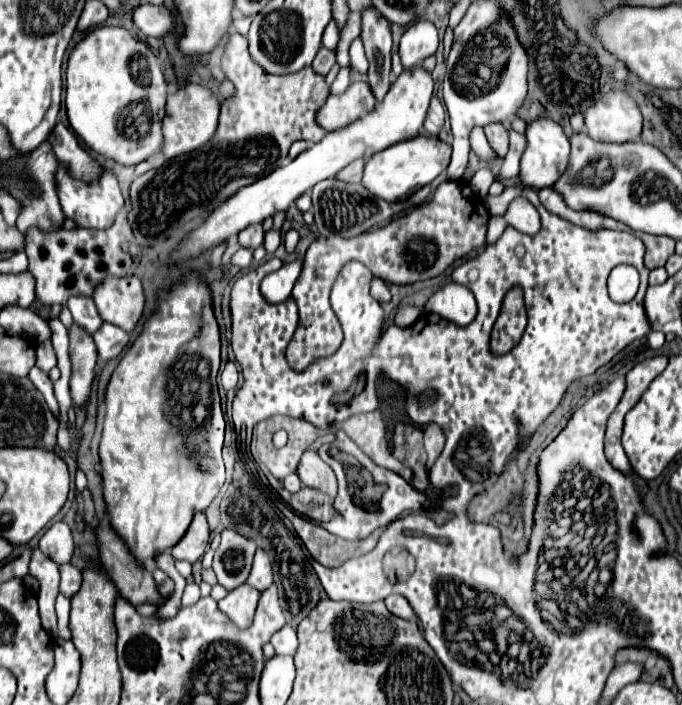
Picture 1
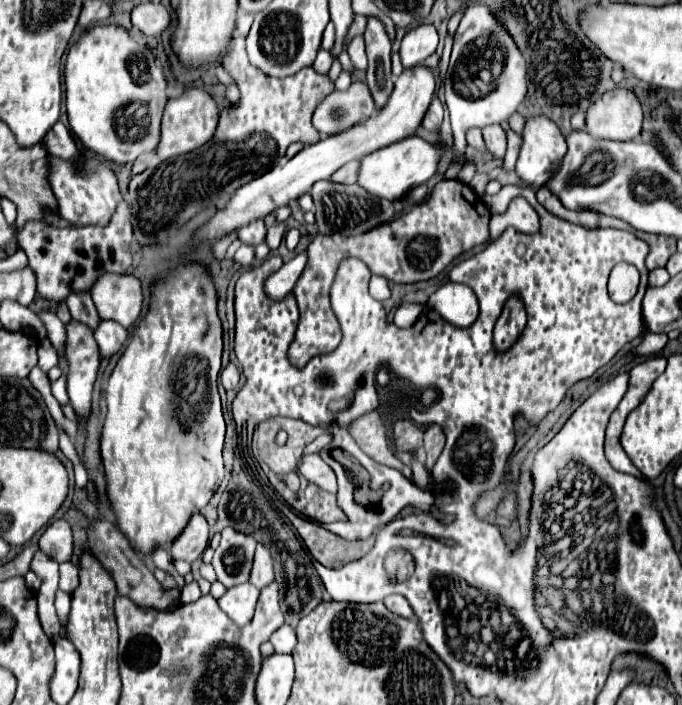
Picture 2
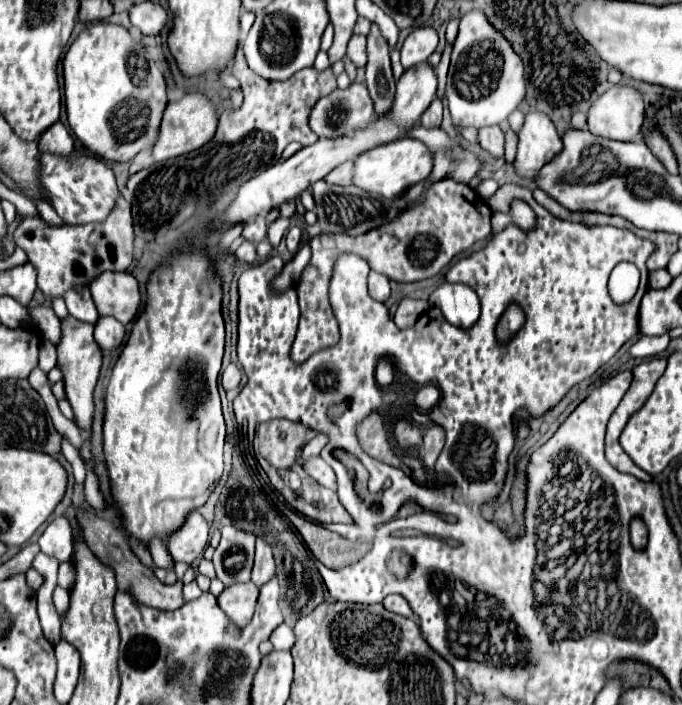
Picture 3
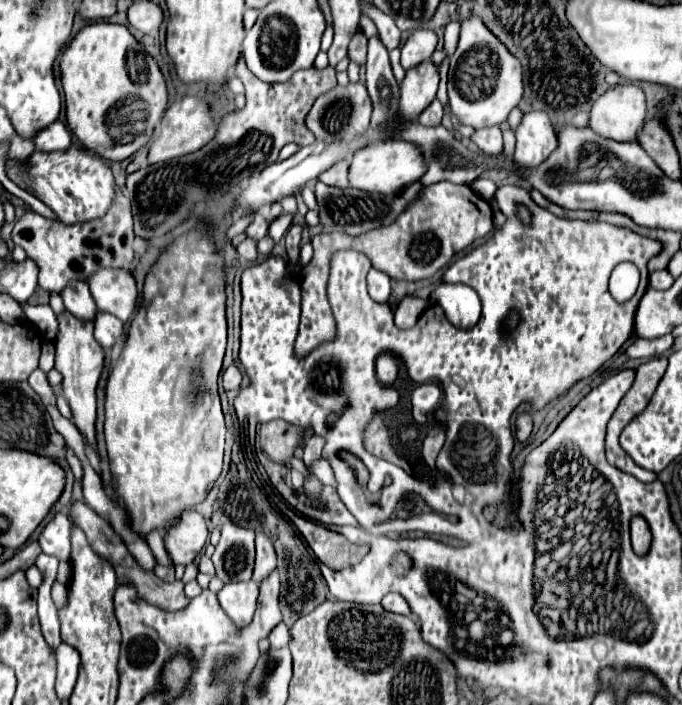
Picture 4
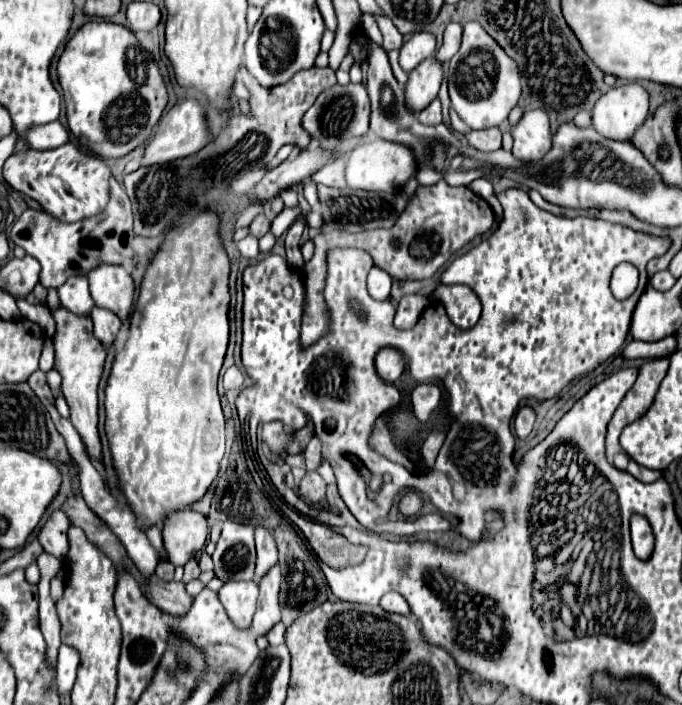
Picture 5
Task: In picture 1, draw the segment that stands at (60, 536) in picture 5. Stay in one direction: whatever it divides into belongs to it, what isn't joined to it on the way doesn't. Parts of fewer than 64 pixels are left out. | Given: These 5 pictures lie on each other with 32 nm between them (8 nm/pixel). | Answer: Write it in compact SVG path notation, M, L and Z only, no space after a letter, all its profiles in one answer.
M54 522L40 538L40 550L48 554L48 558L52 558L56 564L70 562L74 552L70 526L66 522Z

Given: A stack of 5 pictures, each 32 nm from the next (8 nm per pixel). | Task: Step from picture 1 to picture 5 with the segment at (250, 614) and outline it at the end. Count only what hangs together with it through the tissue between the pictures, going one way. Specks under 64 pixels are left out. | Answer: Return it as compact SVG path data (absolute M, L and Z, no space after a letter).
M254 580L226 582L220 588L220 602L226 608L228 618L240 630L250 628L256 612L256 598L258 598L258 584Z

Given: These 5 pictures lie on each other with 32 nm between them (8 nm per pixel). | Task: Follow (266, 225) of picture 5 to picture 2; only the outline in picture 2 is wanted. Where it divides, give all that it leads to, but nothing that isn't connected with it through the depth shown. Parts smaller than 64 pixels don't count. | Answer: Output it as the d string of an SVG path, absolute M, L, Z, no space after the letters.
M262 218L250 222L248 226L244 226L244 228L240 230L240 240L246 242L246 244L258 246L264 238L266 238L266 226L264 226L264 220L262 220Z

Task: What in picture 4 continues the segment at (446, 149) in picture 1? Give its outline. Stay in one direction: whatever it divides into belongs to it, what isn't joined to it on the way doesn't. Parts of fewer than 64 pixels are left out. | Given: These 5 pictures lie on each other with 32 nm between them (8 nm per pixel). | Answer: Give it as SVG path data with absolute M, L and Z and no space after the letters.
M374 140L372 144L366 144L358 148L350 158L348 168L348 184L358 190L366 192L380 192L386 196L402 192L410 182L420 180L424 174L424 158L420 156L418 148L412 148L412 144L404 140Z

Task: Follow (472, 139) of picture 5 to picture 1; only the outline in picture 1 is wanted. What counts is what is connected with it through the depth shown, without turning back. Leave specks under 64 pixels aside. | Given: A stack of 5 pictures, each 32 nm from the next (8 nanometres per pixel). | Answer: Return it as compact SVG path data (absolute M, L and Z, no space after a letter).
M488 124L484 126L484 134L488 138L488 144L496 152L498 158L506 156L508 152L508 130L502 124Z

